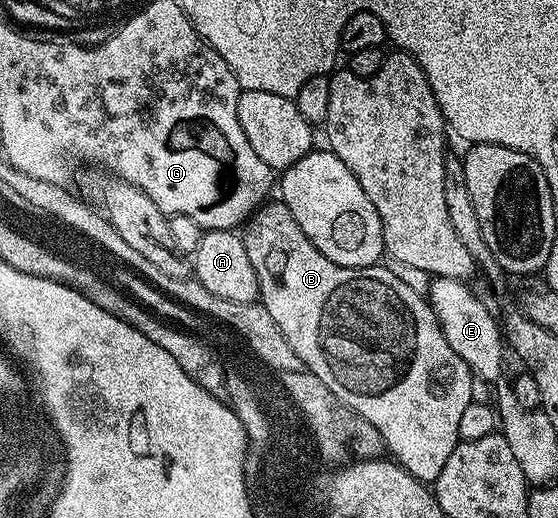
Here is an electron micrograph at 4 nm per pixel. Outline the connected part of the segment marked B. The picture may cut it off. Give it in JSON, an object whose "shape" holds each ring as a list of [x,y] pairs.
{"shape":[[[280,201],[262,203],[244,224],[243,238],[247,257],[251,257],[251,265],[257,274],[259,301],[265,306],[267,313],[271,313],[275,325],[279,325],[283,337],[287,337],[287,341],[291,341],[291,349],[295,349],[295,353],[300,357],[302,368],[323,381],[323,384],[339,397],[339,401],[346,403],[355,413],[359,413],[361,417],[365,417],[367,421],[375,425],[375,429],[379,431],[379,436],[384,443],[384,450],[388,454],[394,455],[390,456],[395,460],[397,466],[403,468],[407,474],[415,477],[421,483],[426,485],[436,483],[439,473],[443,473],[443,465],[447,465],[447,457],[451,457],[451,453],[459,442],[459,420],[466,411],[467,405],[474,402],[475,376],[470,371],[467,361],[463,361],[463,357],[459,357],[459,353],[455,353],[455,349],[451,349],[451,345],[447,345],[447,337],[437,323],[437,313],[433,309],[433,304],[422,292],[411,289],[411,285],[399,281],[399,277],[395,277],[395,273],[391,273],[384,265],[344,267],[335,265],[335,261],[323,257],[323,253],[319,253],[319,249],[315,249],[315,245],[309,240],[307,233],[303,233],[303,229],[299,229],[299,221],[295,221],[295,217],[291,217],[291,209],[287,209],[287,205]]]}

